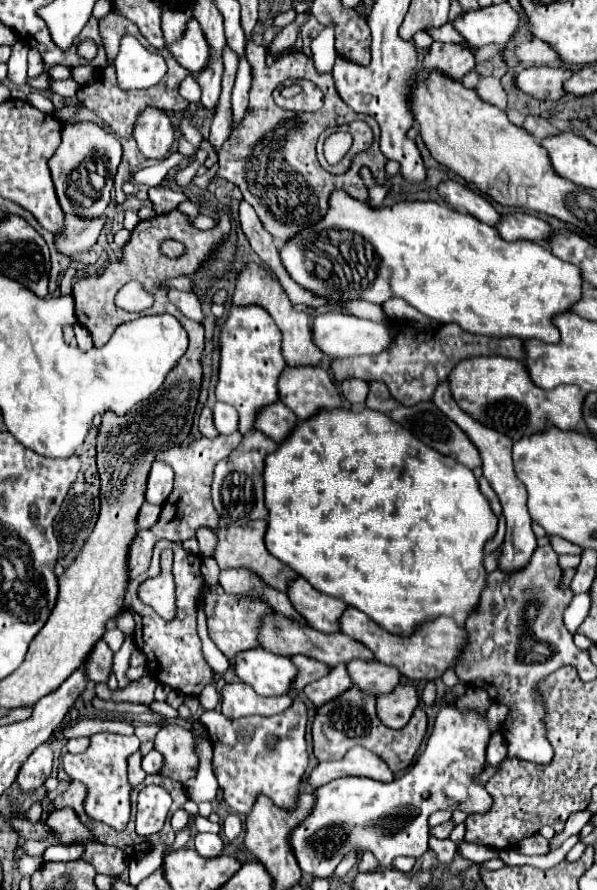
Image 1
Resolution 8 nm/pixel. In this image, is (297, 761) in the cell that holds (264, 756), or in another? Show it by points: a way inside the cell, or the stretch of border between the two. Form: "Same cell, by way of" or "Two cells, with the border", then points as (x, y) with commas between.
Same cell, by way of (281, 760)

